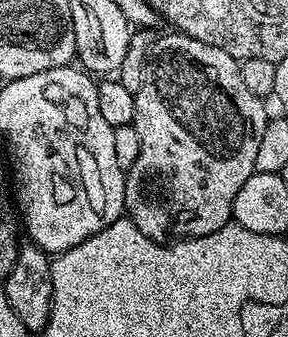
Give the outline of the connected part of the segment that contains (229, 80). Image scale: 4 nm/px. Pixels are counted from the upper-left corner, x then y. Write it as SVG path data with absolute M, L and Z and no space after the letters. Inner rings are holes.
M171 33L156 40L149 57L145 64L145 76L143 85L134 94L135 117L132 121L132 127L139 133L141 148L139 157L129 168L125 176L125 210L127 217L135 226L140 229L147 237L151 237L157 243L168 244L170 241L180 241L183 239L198 239L207 233L215 233L220 227L225 226L233 218L233 202L235 193L243 189L243 181L253 175L253 166L255 165L255 153L259 150L259 141L263 138L263 129L267 122L265 115L266 104L255 93L247 90L247 85L243 85L241 76L241 65L238 60L233 59L222 49L217 49L214 45L204 44L203 41L193 39L180 33Z

